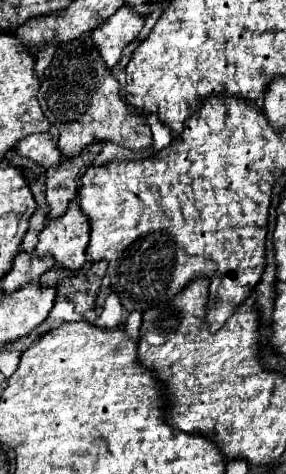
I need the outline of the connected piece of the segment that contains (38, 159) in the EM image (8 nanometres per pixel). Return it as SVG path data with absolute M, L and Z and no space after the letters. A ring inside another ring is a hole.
M54 130L26 136L24 140L20 140L20 144L16 144L16 152L46 170L54 168L60 164L62 156L52 138L54 138Z

